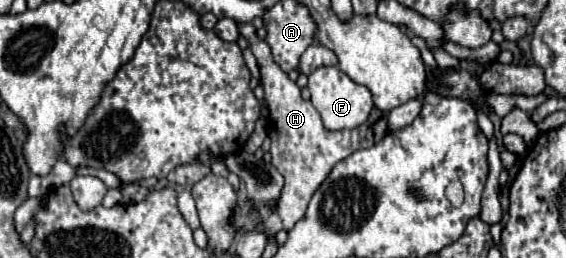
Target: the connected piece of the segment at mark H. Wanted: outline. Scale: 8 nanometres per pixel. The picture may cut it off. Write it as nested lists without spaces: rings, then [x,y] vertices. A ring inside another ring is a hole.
[[[237,23],[239,33],[249,41],[259,69],[261,69],[261,79],[263,79],[263,89],[265,89],[265,99],[269,105],[269,121],[267,121],[267,131],[271,137],[271,157],[273,165],[277,171],[285,177],[285,187],[283,195],[279,201],[277,211],[267,219],[267,233],[273,237],[279,229],[289,231],[303,215],[309,205],[311,195],[317,191],[317,187],[325,181],[329,171],[333,169],[335,163],[345,159],[357,149],[371,147],[377,141],[381,141],[387,135],[387,113],[381,109],[373,109],[369,115],[369,125],[361,125],[355,129],[343,129],[343,131],[329,131],[323,127],[321,117],[317,109],[311,105],[311,101],[303,99],[301,89],[275,65],[271,59],[271,49],[269,45],[255,35],[255,27],[251,23]]]

